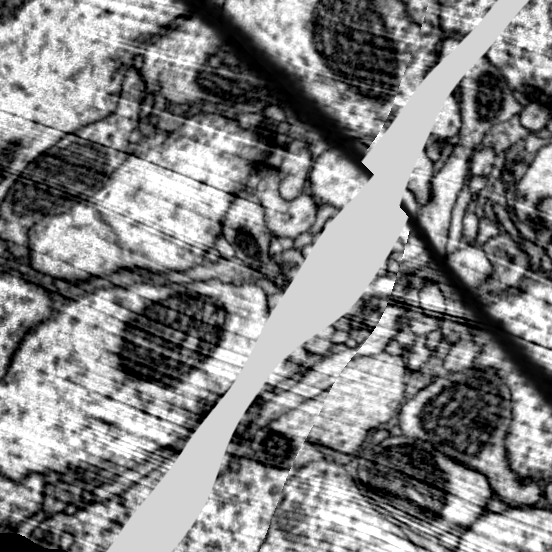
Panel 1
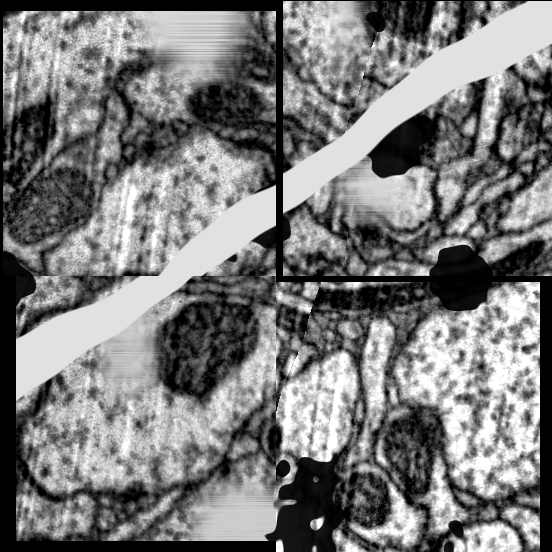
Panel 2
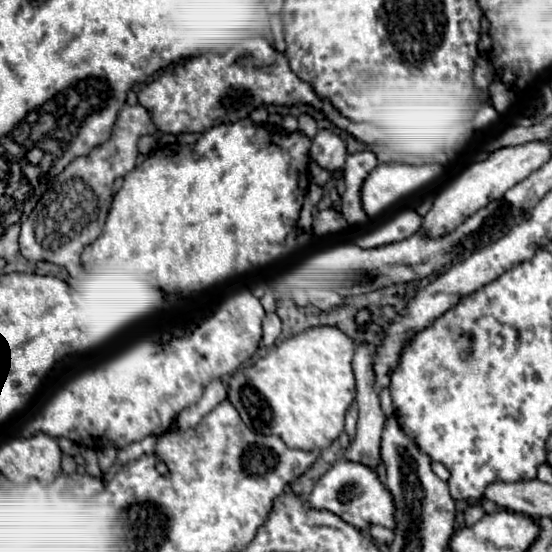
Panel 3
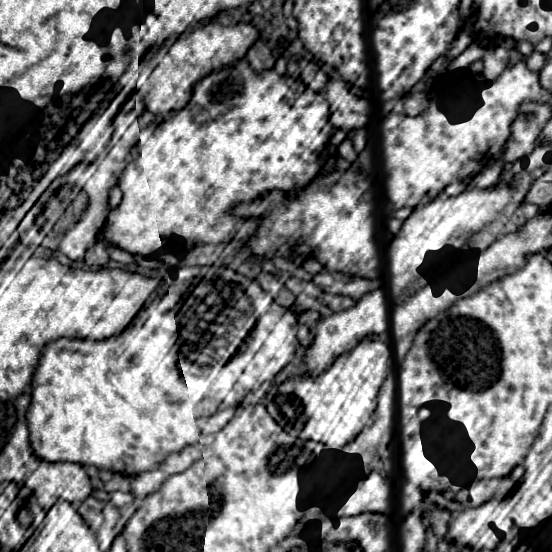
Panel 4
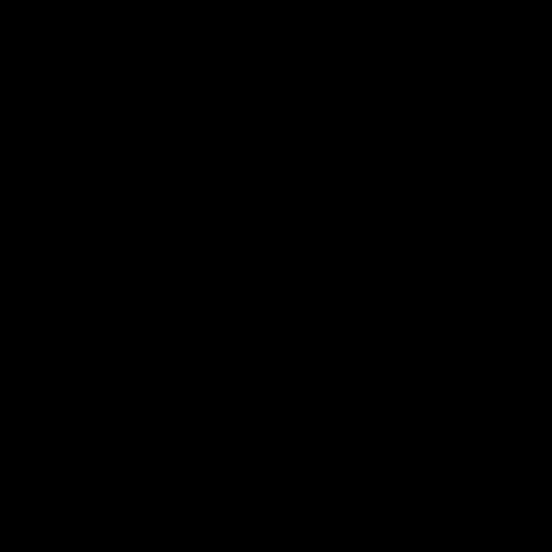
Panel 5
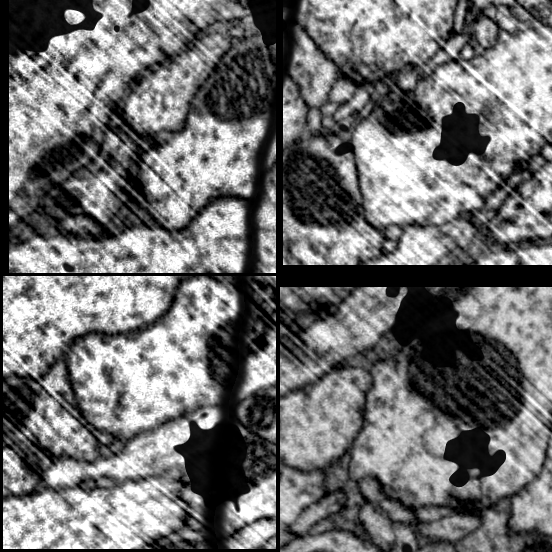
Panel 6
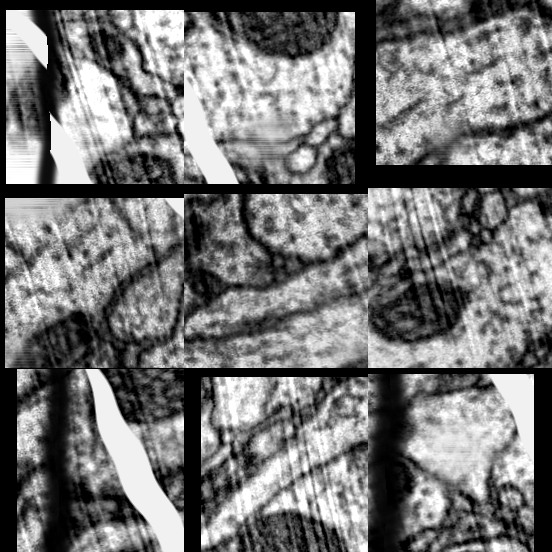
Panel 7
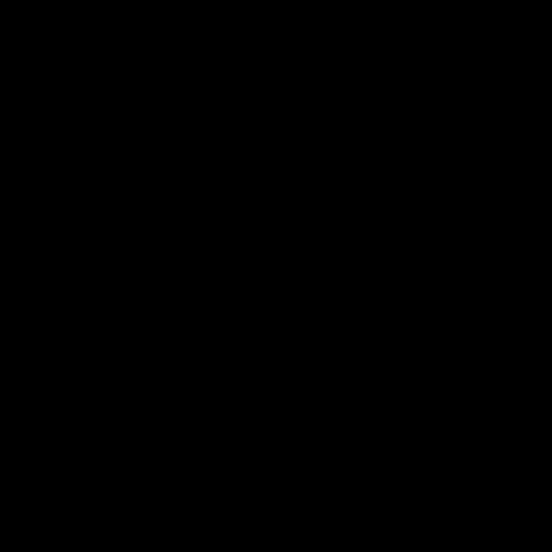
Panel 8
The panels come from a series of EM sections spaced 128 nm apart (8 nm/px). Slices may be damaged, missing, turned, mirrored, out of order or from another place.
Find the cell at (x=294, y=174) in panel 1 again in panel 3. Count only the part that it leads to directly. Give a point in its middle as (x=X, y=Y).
(x=328, y=150)

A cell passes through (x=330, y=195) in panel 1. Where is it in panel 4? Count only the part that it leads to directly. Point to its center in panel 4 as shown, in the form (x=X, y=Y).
(x=410, y=159)

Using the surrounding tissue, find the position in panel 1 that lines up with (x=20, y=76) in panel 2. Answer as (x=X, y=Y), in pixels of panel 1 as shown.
(x=37, y=71)

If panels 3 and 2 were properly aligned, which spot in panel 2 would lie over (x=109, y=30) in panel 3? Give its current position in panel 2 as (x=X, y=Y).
(x=88, y=27)

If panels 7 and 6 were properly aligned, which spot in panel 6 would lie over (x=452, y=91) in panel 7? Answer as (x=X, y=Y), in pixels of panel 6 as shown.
(x=87, y=289)

